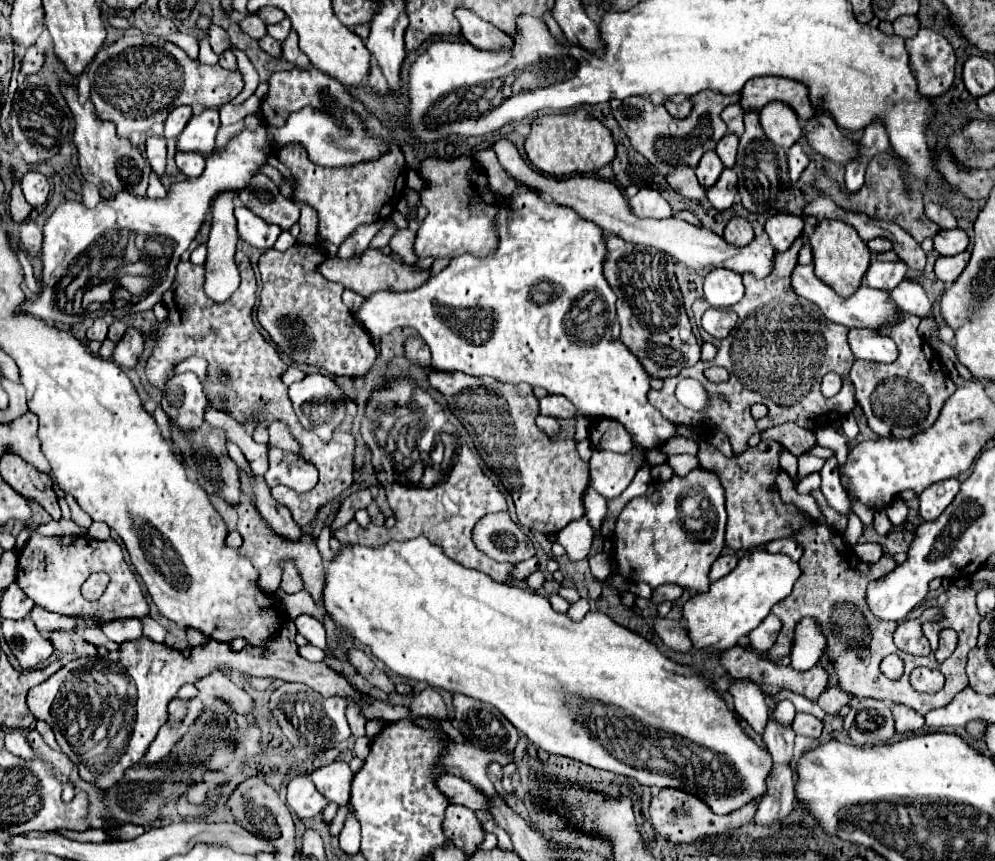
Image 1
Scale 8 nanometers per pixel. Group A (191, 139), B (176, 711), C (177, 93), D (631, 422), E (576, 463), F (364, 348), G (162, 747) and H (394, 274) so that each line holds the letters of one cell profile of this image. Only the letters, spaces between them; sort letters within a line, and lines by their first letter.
A
B G
C
D
E
F
H

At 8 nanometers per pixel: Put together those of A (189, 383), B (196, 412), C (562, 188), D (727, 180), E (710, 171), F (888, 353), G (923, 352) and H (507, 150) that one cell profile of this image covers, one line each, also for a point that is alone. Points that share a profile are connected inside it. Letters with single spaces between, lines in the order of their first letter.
A B
C H
D
E
F
G

